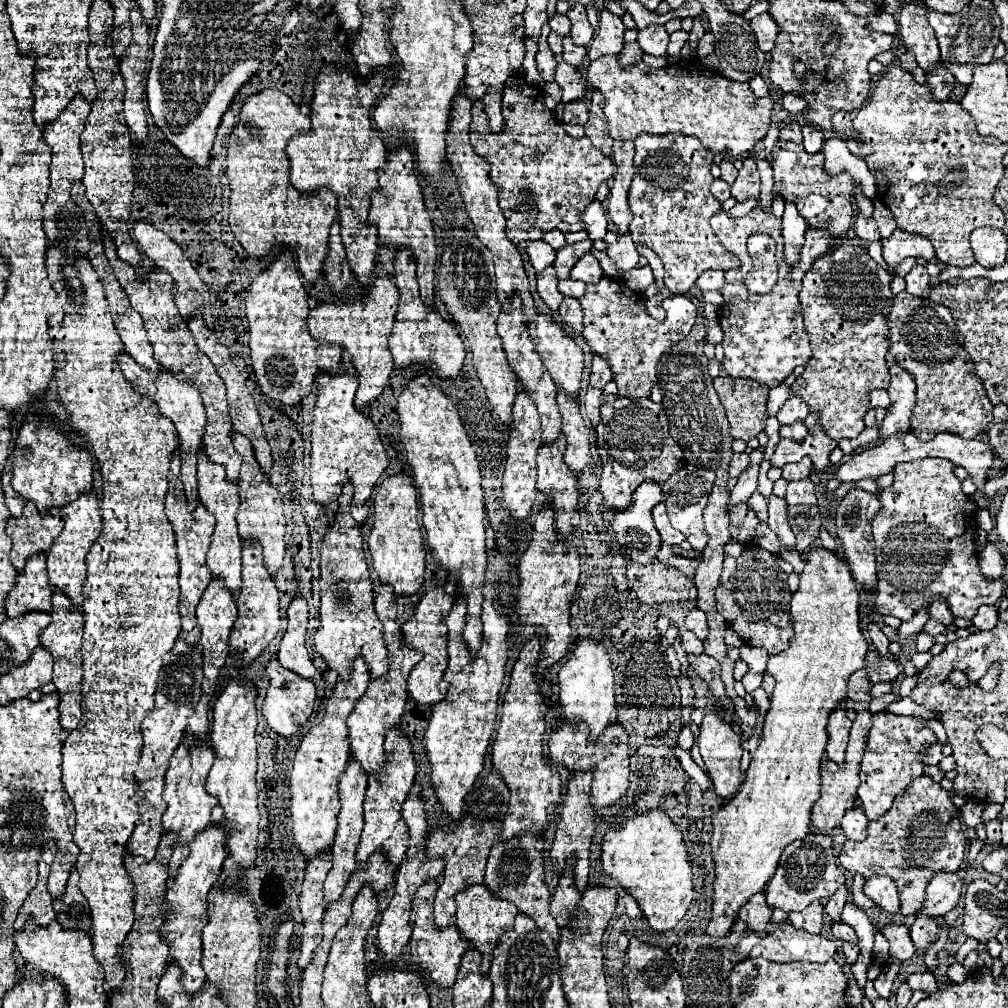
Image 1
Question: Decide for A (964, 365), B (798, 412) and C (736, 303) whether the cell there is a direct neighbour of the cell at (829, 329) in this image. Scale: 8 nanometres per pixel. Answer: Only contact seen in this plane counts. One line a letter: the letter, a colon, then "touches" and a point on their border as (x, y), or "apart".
A: touches (887, 323)
B: touches (803, 401)
C: touches (800, 305)

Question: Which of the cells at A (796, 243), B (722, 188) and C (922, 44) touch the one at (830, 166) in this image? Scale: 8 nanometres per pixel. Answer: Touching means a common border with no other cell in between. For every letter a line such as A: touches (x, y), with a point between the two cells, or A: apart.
A: apart
B: apart
C: apart

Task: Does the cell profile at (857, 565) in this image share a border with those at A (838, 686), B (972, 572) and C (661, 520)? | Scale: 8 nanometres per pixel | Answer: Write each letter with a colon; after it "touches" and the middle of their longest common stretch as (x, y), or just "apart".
A: touches (849, 568)
B: touches (874, 541)
C: apart

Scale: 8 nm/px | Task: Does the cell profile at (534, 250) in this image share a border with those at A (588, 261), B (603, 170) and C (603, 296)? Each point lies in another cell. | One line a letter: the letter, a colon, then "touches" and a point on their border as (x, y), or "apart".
A: apart
B: touches (533, 240)
C: apart

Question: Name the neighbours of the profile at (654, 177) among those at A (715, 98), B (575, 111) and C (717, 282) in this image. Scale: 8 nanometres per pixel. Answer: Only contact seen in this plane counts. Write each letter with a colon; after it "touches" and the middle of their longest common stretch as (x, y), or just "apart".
A: touches (678, 132)
B: apart
C: touches (708, 269)

